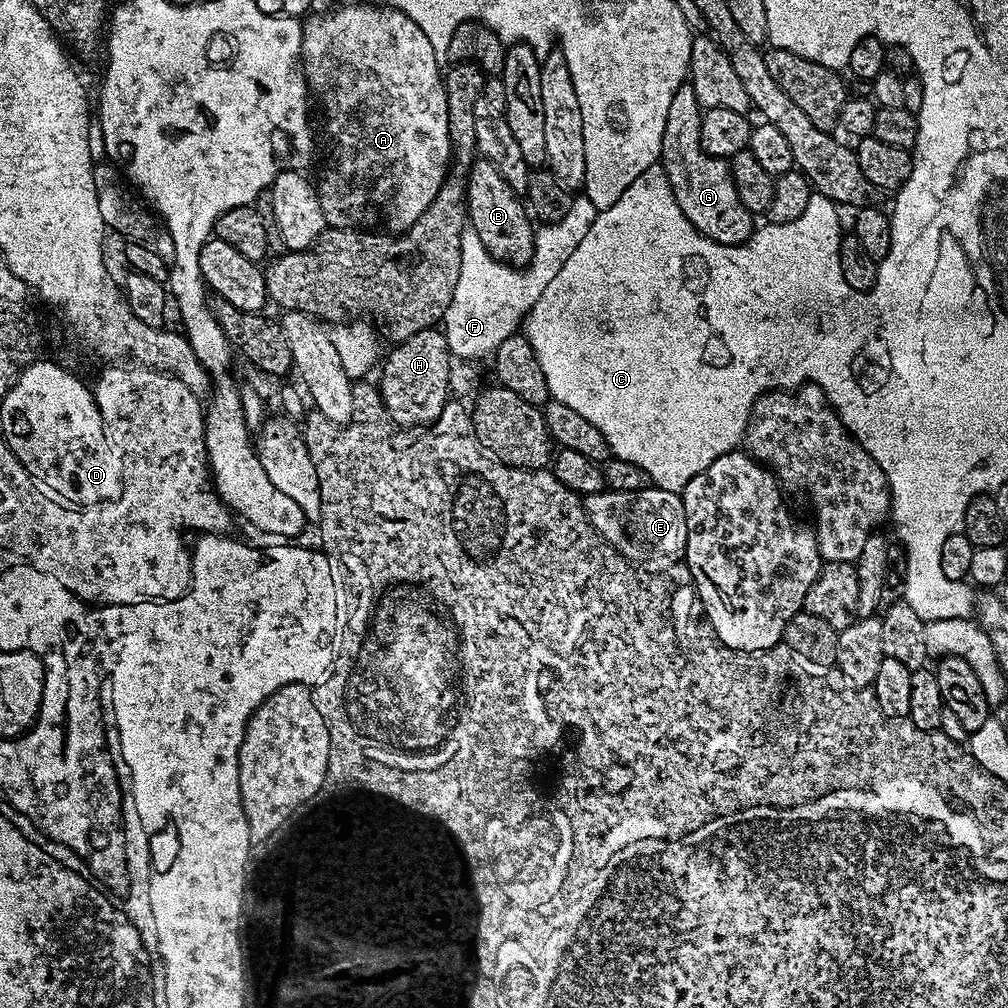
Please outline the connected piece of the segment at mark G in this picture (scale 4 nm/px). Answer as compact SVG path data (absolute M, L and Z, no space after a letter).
M691 83L680 84L678 90L674 90L674 98L670 98L658 164L670 182L670 190L682 214L686 214L688 221L701 234L719 244L745 244L754 231L754 216L746 210L746 206L742 206L742 198L738 198L729 161L723 156L711 156L702 150L700 134L703 117Z

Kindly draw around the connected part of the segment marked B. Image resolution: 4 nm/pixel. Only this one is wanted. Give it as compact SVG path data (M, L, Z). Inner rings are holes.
M477 159L468 172L467 220L474 224L486 250L496 260L515 268L522 268L531 261L534 254L535 231L534 220L526 207L525 201L498 174L498 166Z

